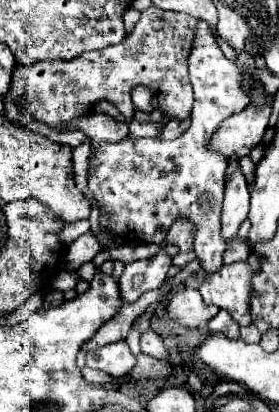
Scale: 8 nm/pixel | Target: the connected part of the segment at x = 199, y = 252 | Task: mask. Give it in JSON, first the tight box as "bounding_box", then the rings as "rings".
{"bounding_box":[89,22,249,274],"rings":[[[199,22],[197,34],[195,34],[195,46],[189,56],[189,76],[191,76],[191,84],[195,92],[191,126],[175,140],[125,138],[117,144],[101,144],[101,148],[89,156],[89,190],[93,192],[93,198],[97,200],[101,232],[115,238],[127,240],[127,234],[129,234],[129,238],[135,238],[139,242],[161,244],[175,218],[179,216],[191,218],[197,226],[195,256],[205,274],[215,274],[223,266],[221,256],[225,252],[225,242],[221,238],[219,228],[221,228],[221,204],[223,204],[223,190],[225,190],[227,158],[223,158],[223,154],[215,154],[215,150],[209,148],[209,144],[211,144],[211,134],[219,130],[219,122],[243,110],[249,102],[247,102],[247,92],[241,86],[241,70],[235,66],[235,62],[223,56],[211,28],[205,22]]]}

